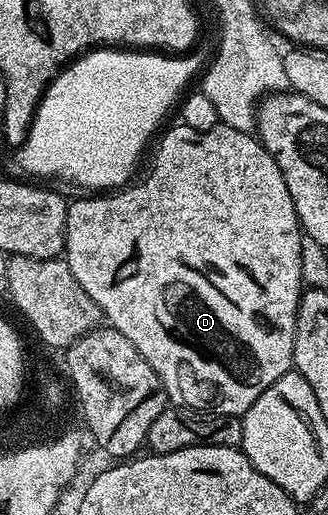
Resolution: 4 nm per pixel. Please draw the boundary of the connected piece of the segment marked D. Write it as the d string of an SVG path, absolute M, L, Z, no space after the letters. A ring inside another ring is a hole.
M185 125L177 126L172 128L162 140L160 140L161 138L157 140L157 143L159 142L158 152L154 155L154 164L151 165L150 172L147 173L146 180L143 183L138 183L135 187L127 186L125 189L118 189L113 193L102 193L106 195L100 196L99 199L89 199L89 197L76 199L67 206L64 258L66 264L72 269L72 277L76 277L76 281L80 281L84 293L88 293L88 297L92 297L92 301L101 309L105 322L120 333L124 333L124 337L128 337L128 341L132 341L132 345L136 345L140 357L144 357L144 361L148 361L148 365L152 365L152 369L160 377L162 388L166 390L167 400L173 406L190 407L194 411L211 411L212 413L224 413L225 415L241 417L253 405L256 397L260 397L260 393L264 393L264 389L268 389L268 385L272 385L284 372L291 370L294 362L296 313L298 312L298 299L304 290L302 274L300 273L300 249L302 248L302 236L304 232L301 225L298 224L298 214L292 205L292 193L288 193L288 185L284 181L282 171L276 165L274 158L266 152L265 147L262 146L261 142L251 132L232 129L225 125L219 125L207 131L197 131Z

